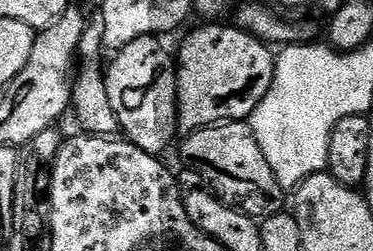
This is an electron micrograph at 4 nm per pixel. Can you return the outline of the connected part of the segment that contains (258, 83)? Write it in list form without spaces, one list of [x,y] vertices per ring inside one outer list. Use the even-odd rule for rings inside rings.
[[[209,22],[201,26],[205,28],[195,29],[182,42],[181,53],[176,53],[177,126],[182,133],[188,134],[199,128],[210,128],[213,124],[248,121],[259,102],[263,102],[267,90],[271,90],[275,56],[270,45],[263,40],[256,40],[250,32],[245,32],[242,28],[224,28],[223,25],[221,22]]]

